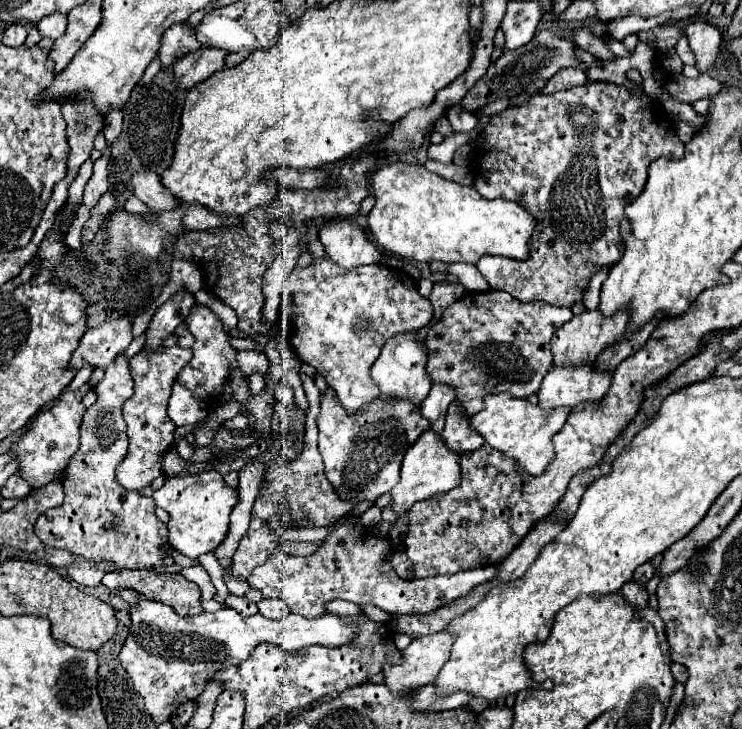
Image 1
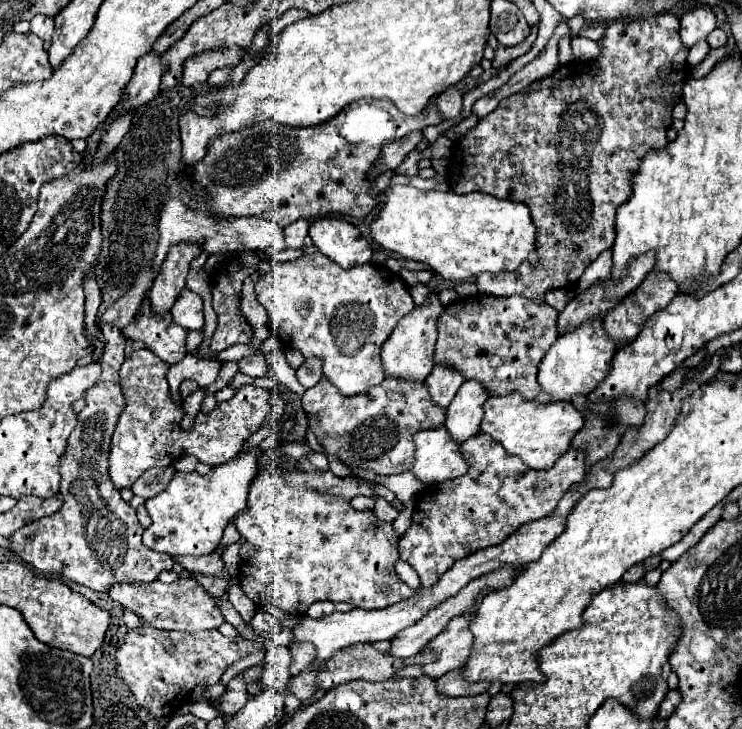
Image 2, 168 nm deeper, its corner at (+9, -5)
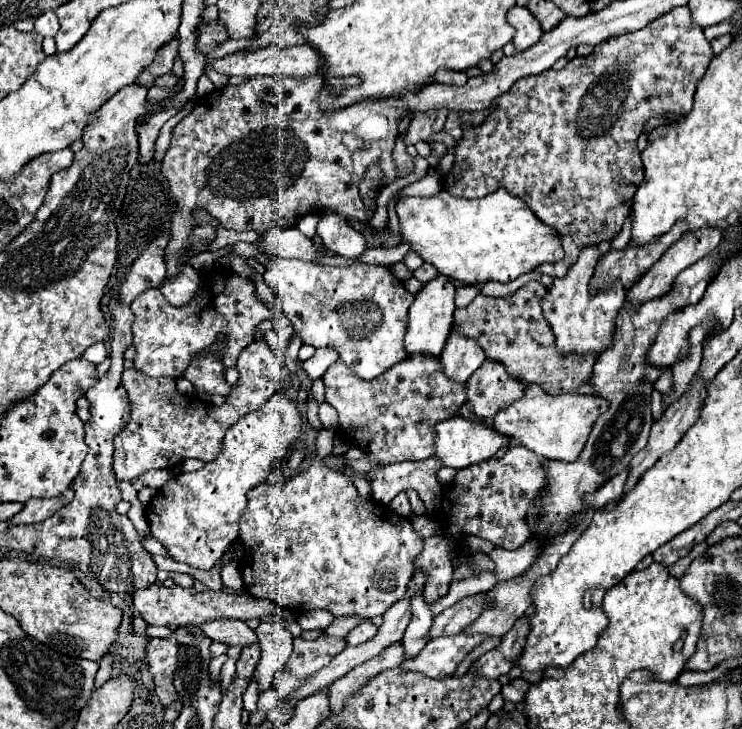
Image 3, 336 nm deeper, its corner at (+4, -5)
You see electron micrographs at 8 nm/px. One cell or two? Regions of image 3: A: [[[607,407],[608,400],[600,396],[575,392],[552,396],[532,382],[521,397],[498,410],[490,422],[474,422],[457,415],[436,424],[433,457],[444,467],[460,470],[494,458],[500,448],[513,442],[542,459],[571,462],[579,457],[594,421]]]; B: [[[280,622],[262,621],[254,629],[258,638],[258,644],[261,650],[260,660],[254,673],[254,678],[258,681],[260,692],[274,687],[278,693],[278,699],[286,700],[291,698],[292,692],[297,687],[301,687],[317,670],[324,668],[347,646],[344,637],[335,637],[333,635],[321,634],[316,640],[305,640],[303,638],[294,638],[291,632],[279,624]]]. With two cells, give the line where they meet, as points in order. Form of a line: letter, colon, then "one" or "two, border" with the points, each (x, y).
A: two, border (490, 421), (490, 424), (497, 431), (506, 435), (511, 442)
B: two, border (294, 639), (291, 652), (274, 674), (271, 682), (272, 686)

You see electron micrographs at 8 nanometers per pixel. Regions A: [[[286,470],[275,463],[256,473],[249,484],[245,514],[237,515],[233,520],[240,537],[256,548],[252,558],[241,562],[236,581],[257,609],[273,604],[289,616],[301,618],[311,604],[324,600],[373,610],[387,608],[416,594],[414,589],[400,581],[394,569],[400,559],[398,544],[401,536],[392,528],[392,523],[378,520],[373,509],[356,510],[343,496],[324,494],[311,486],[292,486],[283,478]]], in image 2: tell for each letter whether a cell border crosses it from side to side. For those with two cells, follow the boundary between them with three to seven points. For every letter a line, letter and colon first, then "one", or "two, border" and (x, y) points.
A: one

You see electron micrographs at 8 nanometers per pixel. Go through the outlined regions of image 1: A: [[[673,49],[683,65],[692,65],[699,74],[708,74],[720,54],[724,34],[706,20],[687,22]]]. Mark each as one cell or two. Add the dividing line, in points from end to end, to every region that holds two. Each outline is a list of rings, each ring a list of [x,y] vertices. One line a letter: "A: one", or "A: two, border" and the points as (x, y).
A: two, border (683, 34), (686, 36), (688, 47), (693, 55), (694, 65)

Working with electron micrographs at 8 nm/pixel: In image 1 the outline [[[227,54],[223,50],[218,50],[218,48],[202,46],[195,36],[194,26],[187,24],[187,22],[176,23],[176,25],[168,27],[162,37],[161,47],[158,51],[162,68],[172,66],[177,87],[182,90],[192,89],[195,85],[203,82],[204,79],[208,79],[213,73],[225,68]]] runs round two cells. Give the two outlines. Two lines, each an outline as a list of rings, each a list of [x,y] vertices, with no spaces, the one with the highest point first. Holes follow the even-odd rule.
[[[184,22],[168,27],[162,37],[161,47],[158,51],[162,68],[172,66],[178,58],[198,51],[200,47],[202,47],[202,44],[195,36],[194,26]]]
[[[202,46],[198,51],[178,58],[172,64],[177,87],[182,90],[192,89],[213,73],[221,71],[221,68],[226,67],[227,54],[218,48]]]

